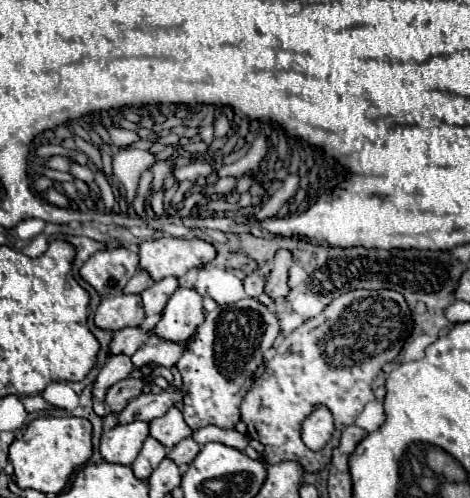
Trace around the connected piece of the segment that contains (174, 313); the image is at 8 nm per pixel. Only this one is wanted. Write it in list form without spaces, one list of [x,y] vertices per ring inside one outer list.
[[[177,288],[151,332],[159,340],[187,344],[203,320],[205,316],[201,296],[195,290]]]

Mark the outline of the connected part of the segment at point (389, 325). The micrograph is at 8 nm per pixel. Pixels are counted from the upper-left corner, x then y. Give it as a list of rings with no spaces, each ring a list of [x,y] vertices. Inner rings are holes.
[[[353,290],[339,298],[335,298],[319,316],[303,322],[295,328],[283,342],[277,346],[277,354],[273,360],[267,362],[265,372],[255,380],[251,390],[245,394],[241,402],[241,420],[247,424],[247,436],[259,440],[263,444],[263,460],[267,464],[279,464],[285,460],[297,462],[303,466],[305,472],[313,474],[323,470],[331,462],[331,450],[339,444],[341,432],[355,424],[355,418],[361,414],[367,402],[373,400],[373,392],[369,384],[381,372],[381,366],[391,362],[405,338],[411,334],[413,322],[409,308],[399,292],[393,290]],[[317,406],[325,406],[335,418],[335,432],[327,446],[319,452],[309,450],[301,440],[301,424]]]

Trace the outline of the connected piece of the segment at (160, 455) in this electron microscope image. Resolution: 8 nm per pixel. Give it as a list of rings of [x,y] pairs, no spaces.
[[[147,438],[143,442],[143,448],[137,456],[137,460],[131,464],[133,468],[133,474],[139,478],[139,480],[149,480],[151,472],[161,464],[161,460],[167,456],[167,450],[155,440],[155,438]]]

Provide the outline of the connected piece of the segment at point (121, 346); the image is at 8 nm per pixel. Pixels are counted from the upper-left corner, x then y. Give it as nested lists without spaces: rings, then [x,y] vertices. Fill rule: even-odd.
[[[123,328],[113,334],[113,340],[109,344],[109,354],[133,356],[141,346],[145,346],[147,340],[149,340],[149,334],[143,332],[141,328]]]

